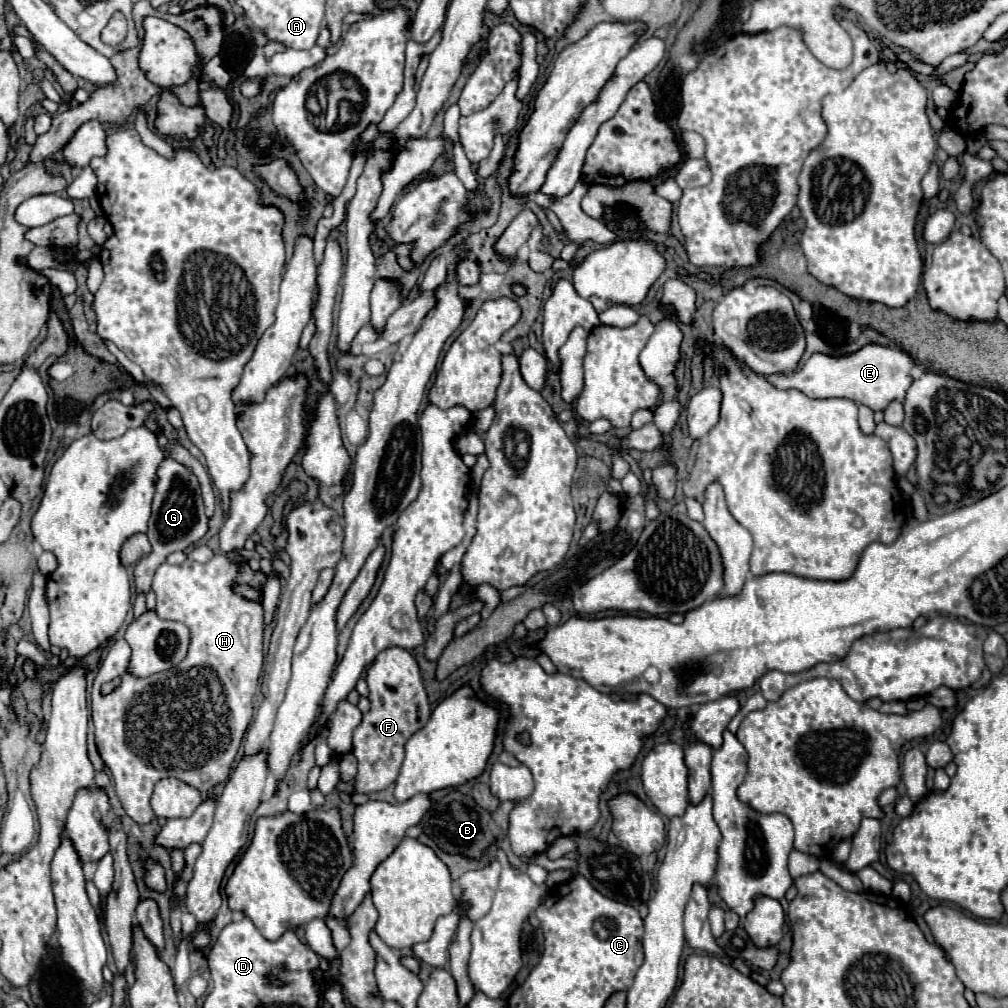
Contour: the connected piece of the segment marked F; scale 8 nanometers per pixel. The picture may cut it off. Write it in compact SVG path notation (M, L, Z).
M389 647L375 657L367 669L367 685L371 709L363 715L361 725L353 733L353 755L359 761L359 771L355 777L357 793L383 791L397 779L407 739L423 729L431 715L419 665L403 647Z

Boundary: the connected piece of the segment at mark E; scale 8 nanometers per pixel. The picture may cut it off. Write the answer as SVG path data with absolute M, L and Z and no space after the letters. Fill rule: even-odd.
M867 345L861 351L847 357L829 357L829 355L817 353L817 355L811 355L809 361L799 371L763 375L763 379L767 379L777 389L797 389L807 397L817 397L817 399L847 397L855 403L871 407L873 411L883 411L893 399L903 401L913 381L909 377L911 367L913 367L913 359L903 349L895 345L889 345L889 347Z

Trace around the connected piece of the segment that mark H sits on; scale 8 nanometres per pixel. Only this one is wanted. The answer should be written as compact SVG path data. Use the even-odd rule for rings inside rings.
M215 555L209 563L197 563L185 559L181 565L161 563L155 571L153 591L157 597L157 615L163 619L181 621L189 627L191 643L187 657L173 669L155 673L151 677L127 675L131 648L124 638L113 643L105 661L101 661L93 691L91 691L91 715L95 725L95 743L103 763L111 769L115 781L115 793L125 813L135 823L149 823L153 811L149 805L153 785L163 777L177 777L187 785L207 793L213 785L227 781L233 761L237 757L241 737L253 715L253 695L257 691L257 679L263 663L263 607L255 601L237 597L231 591L233 583L251 583L263 587L265 575L251 571L249 565L239 569L231 557ZM119 677L121 685L111 695L101 695L99 687Z

